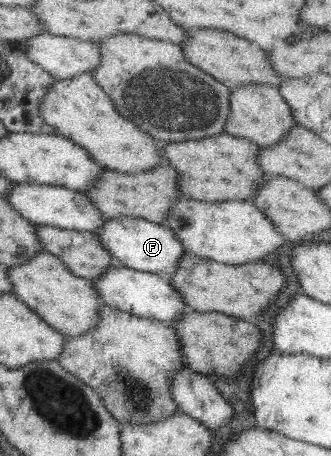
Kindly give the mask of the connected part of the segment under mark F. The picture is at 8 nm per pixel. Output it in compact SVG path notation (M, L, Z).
M121 216L121 218L107 218L94 234L99 236L100 244L113 256L116 264L134 271L148 272L168 277L176 271L178 261L183 256L182 243L175 237L174 231L162 224Z

